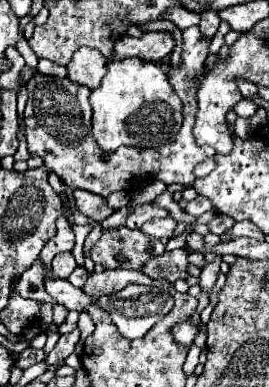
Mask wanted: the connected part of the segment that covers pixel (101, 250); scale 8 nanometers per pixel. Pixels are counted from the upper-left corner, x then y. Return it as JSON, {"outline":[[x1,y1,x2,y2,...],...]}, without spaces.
{"outline":[[119,226,119,228,111,228,111,230,103,230,101,232,101,238,93,244,89,256,95,264,101,264,103,268,135,268,139,270,151,256,159,256,165,252,165,246,153,238,153,236,147,236,145,232,141,230,129,230,125,226]]}

